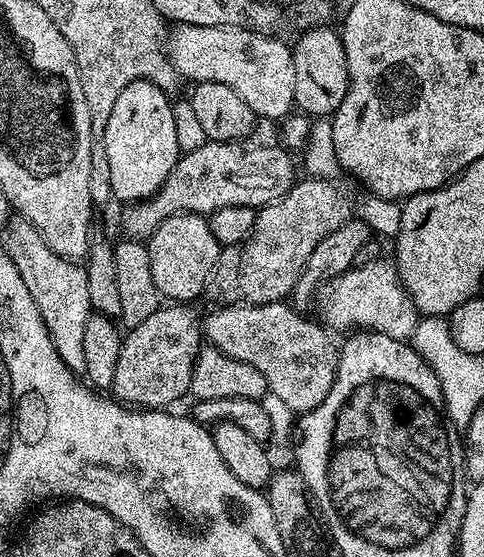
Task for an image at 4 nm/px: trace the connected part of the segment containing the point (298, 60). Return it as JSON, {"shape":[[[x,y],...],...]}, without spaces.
{"shape":[[[318,26],[302,31],[293,42],[293,72],[295,73],[295,106],[310,116],[331,116],[345,100],[349,80],[349,64],[345,56],[343,39],[338,29]]]}

